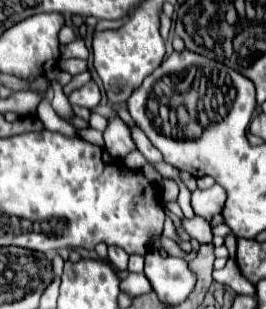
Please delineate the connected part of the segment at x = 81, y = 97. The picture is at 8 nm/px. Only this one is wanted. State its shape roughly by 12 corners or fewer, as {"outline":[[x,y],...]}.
{"outline":[[94,81],[69,95],[71,105],[93,109],[101,92]]}

